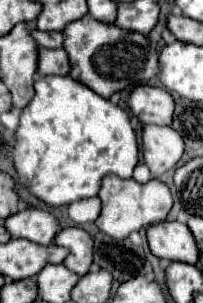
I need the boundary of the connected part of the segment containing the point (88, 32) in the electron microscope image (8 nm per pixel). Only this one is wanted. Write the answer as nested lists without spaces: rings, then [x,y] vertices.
[[[83,16],[77,22],[67,24],[63,36],[63,48],[69,54],[71,62],[69,76],[77,82],[83,82],[103,98],[109,98],[111,94],[127,86],[147,84],[153,76],[159,74],[155,46],[147,36],[141,36],[137,32],[127,32],[113,24],[103,24],[89,16]]]

